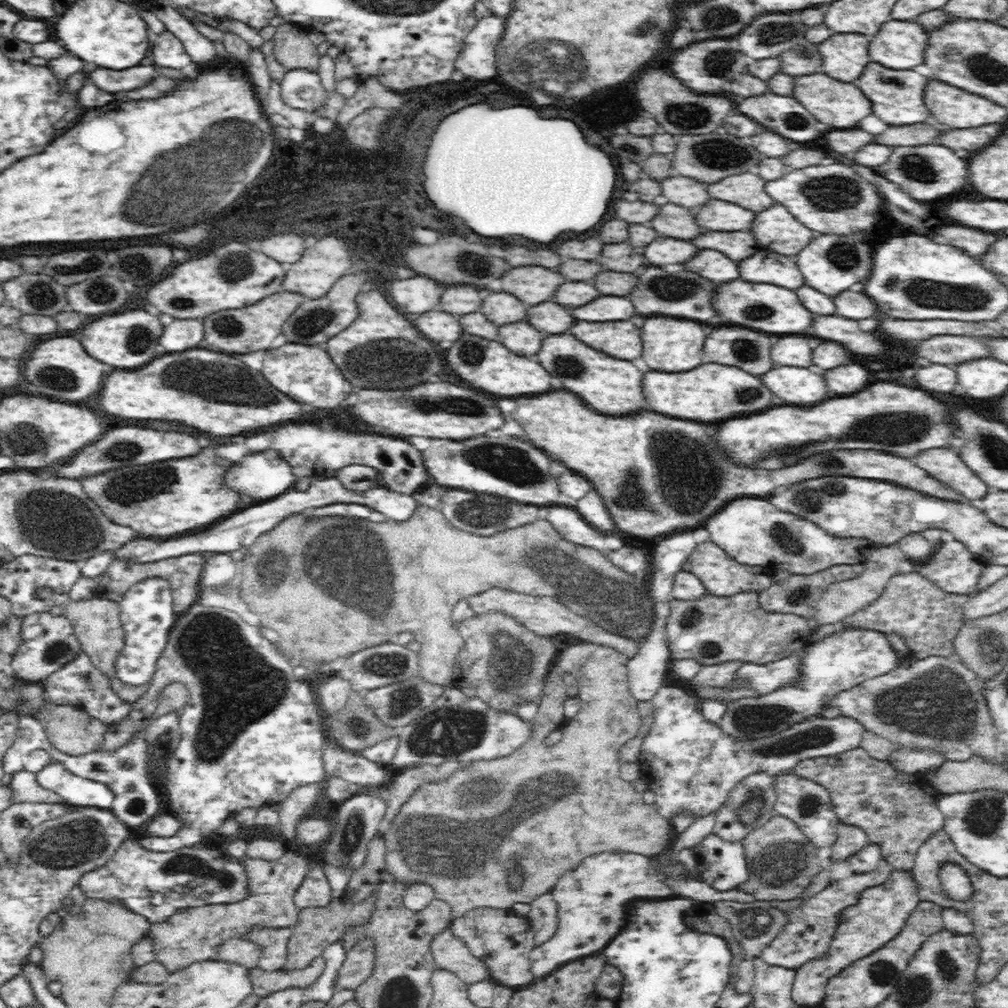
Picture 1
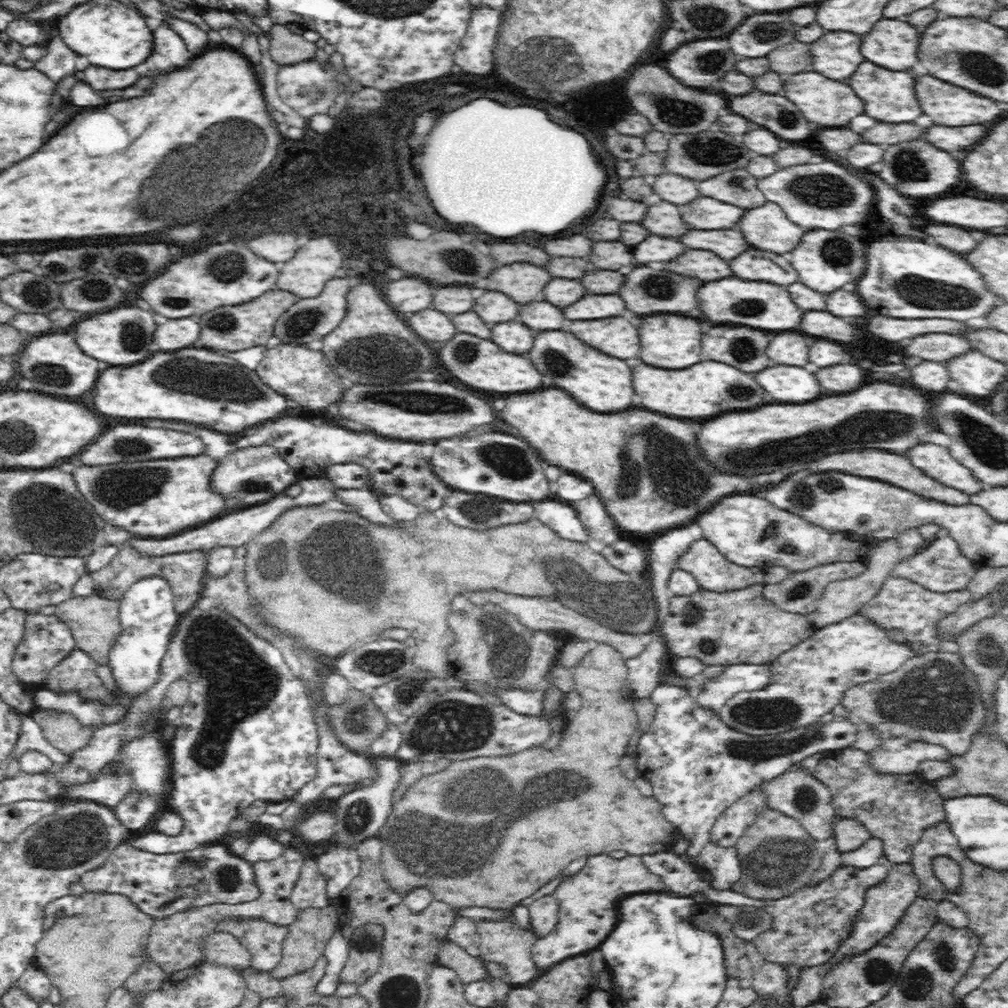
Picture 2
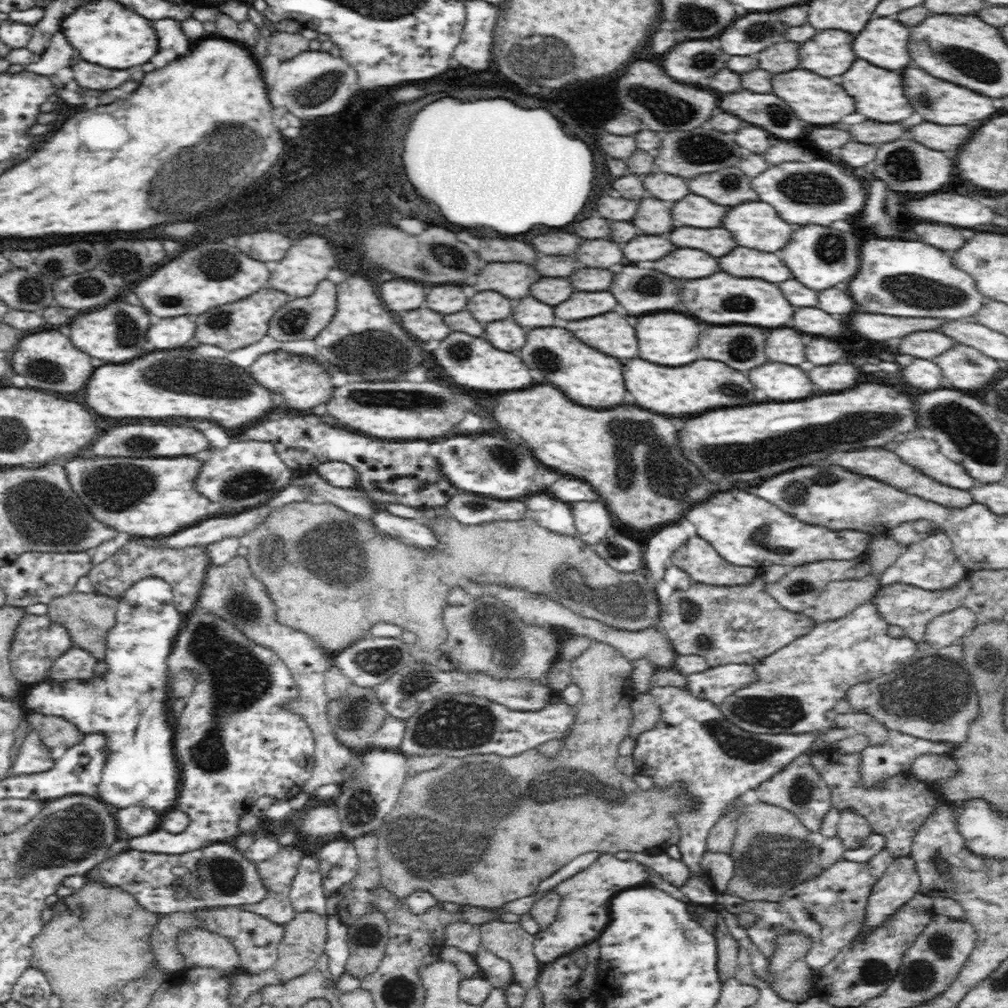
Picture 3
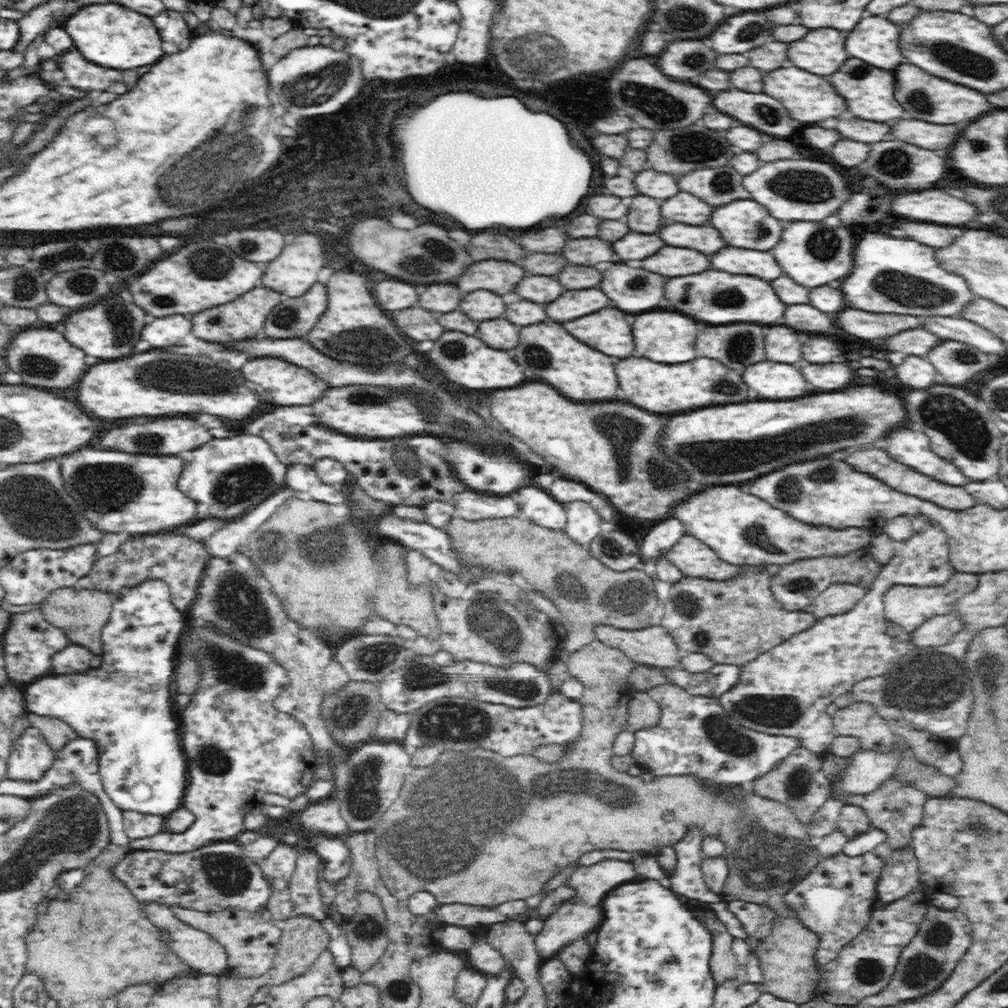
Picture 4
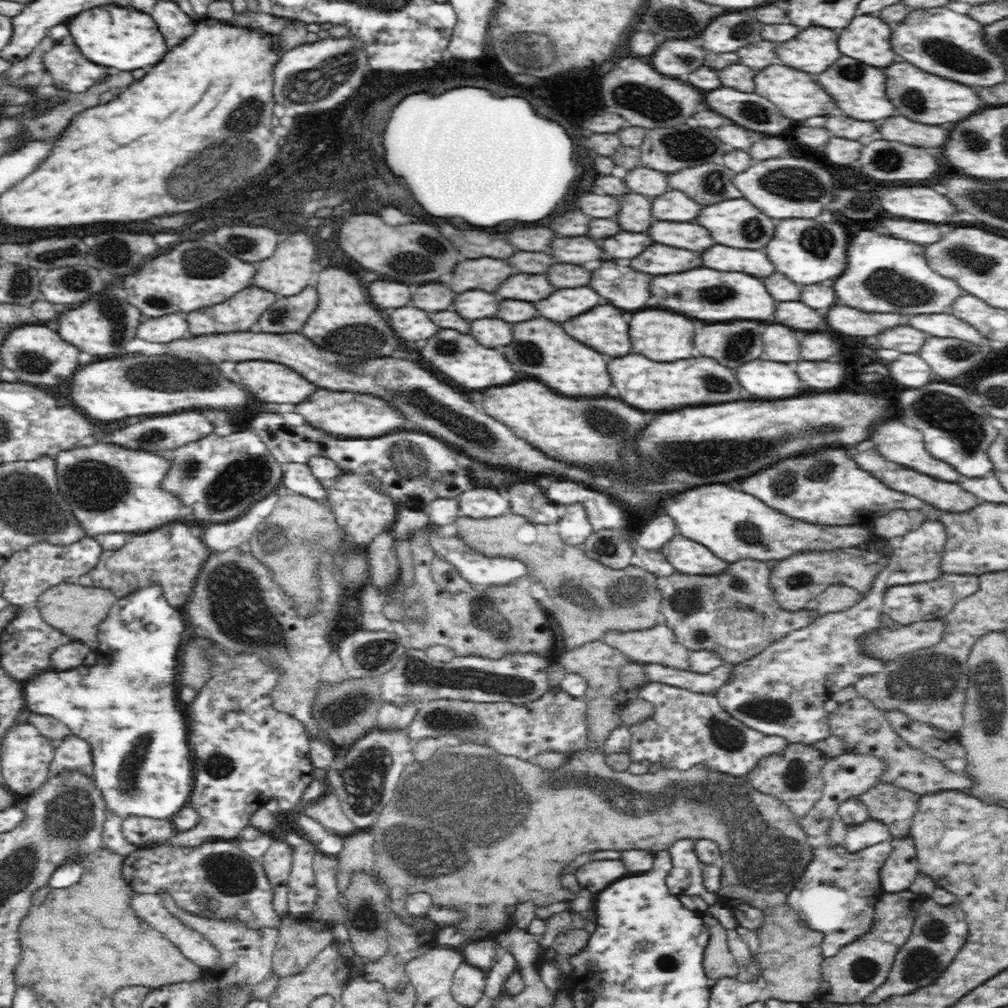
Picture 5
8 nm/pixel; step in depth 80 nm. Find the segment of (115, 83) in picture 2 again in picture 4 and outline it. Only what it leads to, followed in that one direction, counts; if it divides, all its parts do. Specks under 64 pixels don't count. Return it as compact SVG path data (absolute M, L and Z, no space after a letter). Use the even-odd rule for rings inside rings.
M76 50L68 52L60 60L56 58L56 61L60 62L56 68L62 66L60 70L64 70L68 74L70 85L76 86L78 90L100 90L100 92L104 92L114 82L122 80L122 72L100 68L100 66L84 60L80 56L80 52L76 52Z

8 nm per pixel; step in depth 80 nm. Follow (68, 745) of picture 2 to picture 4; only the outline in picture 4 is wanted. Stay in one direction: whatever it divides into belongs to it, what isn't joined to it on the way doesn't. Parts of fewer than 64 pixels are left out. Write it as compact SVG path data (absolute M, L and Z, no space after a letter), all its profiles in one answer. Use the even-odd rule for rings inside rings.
M27 712L26 716L31 726L41 732L46 744L56 752L81 737L70 724L62 719L40 716L30 712Z

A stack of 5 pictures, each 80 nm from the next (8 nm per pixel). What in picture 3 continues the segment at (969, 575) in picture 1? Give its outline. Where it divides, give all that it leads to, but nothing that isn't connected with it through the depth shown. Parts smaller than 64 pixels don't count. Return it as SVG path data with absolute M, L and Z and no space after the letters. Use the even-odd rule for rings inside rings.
M932 531L921 535L896 559L896 562L879 576L879 586L892 583L906 583L928 591L948 590L968 579L966 565L956 558L951 537L946 532Z

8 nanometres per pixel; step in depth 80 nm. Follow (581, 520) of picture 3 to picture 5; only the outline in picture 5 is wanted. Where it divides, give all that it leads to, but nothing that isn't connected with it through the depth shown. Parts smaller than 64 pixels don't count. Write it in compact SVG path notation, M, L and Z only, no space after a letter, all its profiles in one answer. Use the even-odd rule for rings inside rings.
M582 503L566 505L566 512L557 526L566 543L579 546L595 531Z

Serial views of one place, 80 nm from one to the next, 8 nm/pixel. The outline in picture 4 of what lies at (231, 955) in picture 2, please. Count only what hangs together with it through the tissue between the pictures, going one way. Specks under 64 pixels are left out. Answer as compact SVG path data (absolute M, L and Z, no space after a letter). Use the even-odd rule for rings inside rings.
M142 903L142 908L144 908L144 912L148 914L148 917L150 917L150 920L155 924L157 929L167 928L168 930L171 930L170 949L176 953L177 957L186 966L189 966L189 968L192 968L193 970L217 975L219 977L230 969L230 963L228 963L228 951L226 951L226 947L224 947L222 943L216 941L212 936L185 924L184 921L176 918L173 913L173 909L165 908L161 904Z

